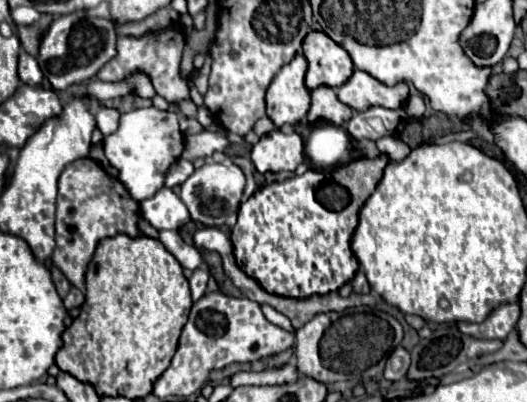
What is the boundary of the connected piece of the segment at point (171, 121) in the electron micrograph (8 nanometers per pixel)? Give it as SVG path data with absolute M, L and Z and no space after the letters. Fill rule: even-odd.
M157 107L135 109L121 115L119 129L105 137L105 155L109 163L119 171L119 181L135 201L155 195L165 183L167 169L181 157L185 149L185 137L179 129L179 119L173 111L161 111Z

